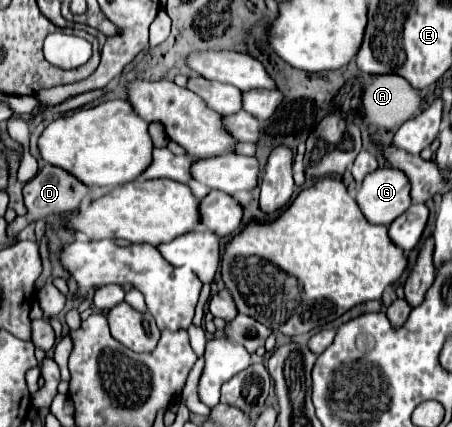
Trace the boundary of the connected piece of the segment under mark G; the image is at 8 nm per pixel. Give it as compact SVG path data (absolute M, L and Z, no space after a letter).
M378 168L356 190L356 202L370 224L388 226L410 208L410 182L398 168Z

